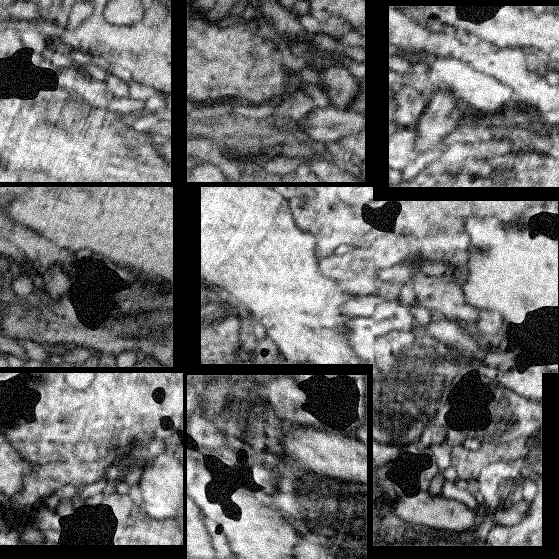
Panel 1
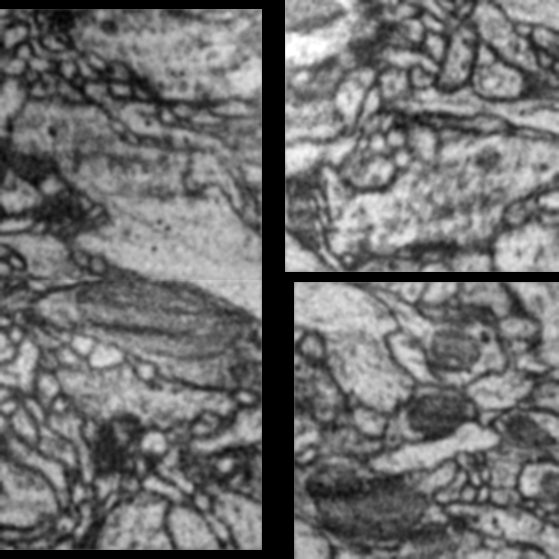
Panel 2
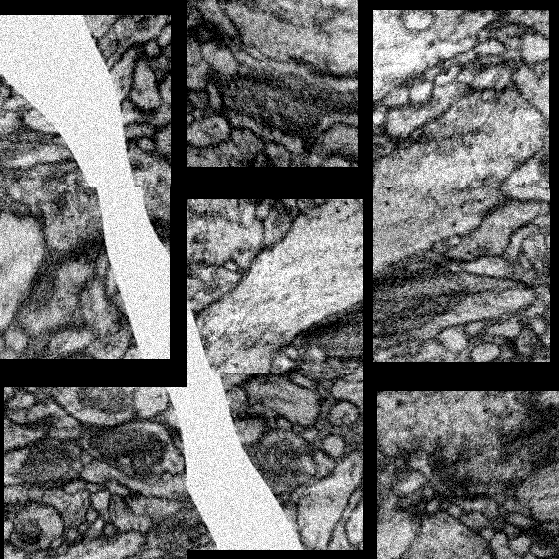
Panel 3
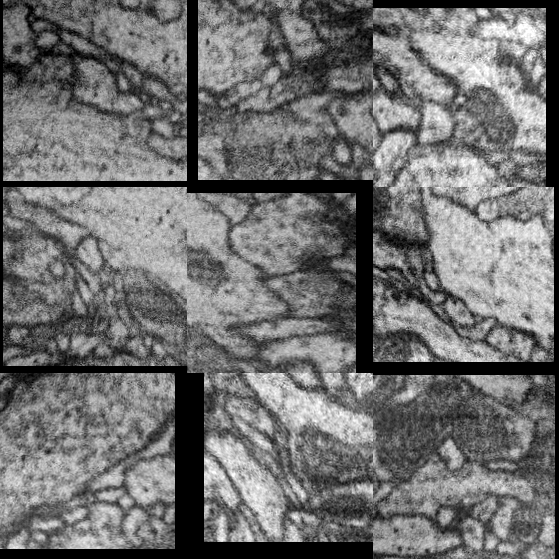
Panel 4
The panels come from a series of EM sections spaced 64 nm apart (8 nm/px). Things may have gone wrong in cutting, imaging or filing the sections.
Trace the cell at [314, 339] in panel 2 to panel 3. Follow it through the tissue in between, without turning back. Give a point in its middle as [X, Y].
[282, 365]

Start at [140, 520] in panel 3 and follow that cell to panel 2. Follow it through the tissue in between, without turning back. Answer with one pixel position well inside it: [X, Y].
[451, 494]

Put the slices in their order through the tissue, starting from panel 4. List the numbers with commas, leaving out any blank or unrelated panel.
4, 1, 3, 2

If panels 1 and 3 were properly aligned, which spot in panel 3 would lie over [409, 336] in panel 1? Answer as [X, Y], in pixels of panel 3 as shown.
[92, 349]

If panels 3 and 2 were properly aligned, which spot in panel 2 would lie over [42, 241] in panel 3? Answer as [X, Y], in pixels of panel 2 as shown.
[489, 239]

